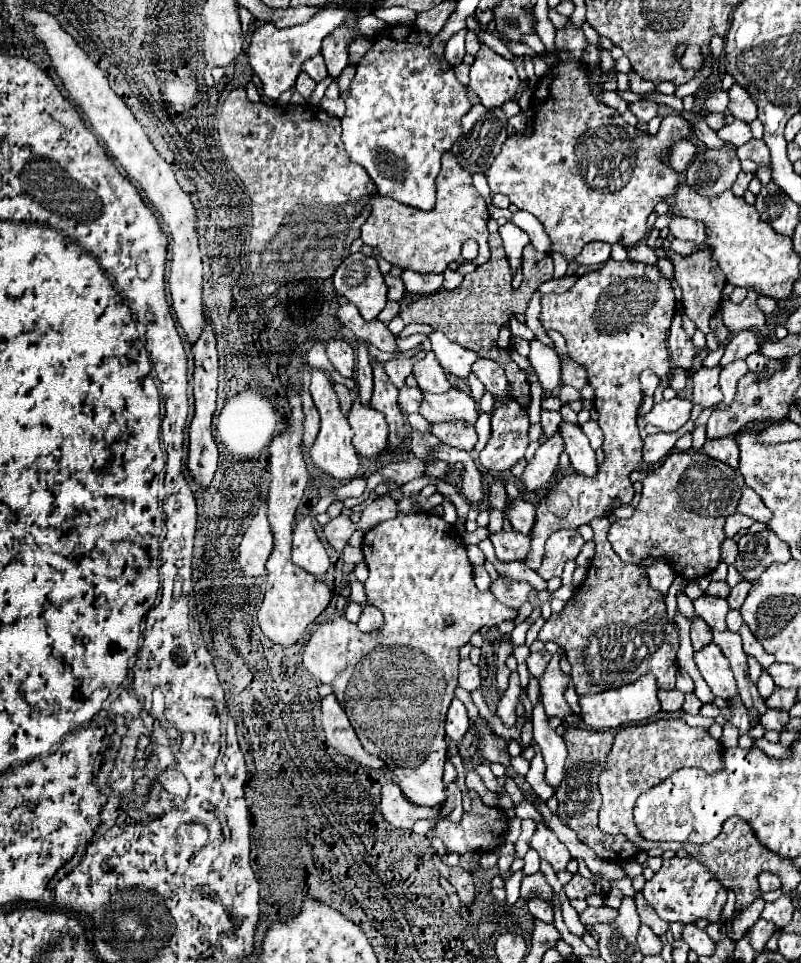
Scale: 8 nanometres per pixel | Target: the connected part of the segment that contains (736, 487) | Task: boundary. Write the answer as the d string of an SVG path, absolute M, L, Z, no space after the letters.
M671 453L661 467L653 469L643 479L643 493L641 501L635 507L635 513L631 519L615 521L609 529L609 543L613 545L613 551L625 561L625 563L639 563L647 557L653 559L667 559L667 563L675 569L677 575L683 579L699 579L709 575L721 561L719 549L725 541L723 525L725 519L731 513L737 513L741 487L745 485L743 475L729 465L711 459L705 453Z

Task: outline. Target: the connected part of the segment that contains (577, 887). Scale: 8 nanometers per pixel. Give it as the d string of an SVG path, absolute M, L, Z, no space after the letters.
M575 874L571 881L563 886L563 891L567 899L585 899L595 893L593 882L583 878L580 874Z

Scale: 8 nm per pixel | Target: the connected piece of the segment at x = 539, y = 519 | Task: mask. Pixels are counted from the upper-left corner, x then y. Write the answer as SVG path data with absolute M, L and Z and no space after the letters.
M609 259L601 271L579 277L571 291L563 295L547 293L541 299L539 321L543 327L559 331L567 341L571 359L587 367L587 381L595 389L593 405L599 411L599 427L605 435L605 461L599 465L595 477L573 477L573 473L565 475L543 497L545 499L539 501L535 525L531 529L531 551L527 553L527 559L523 559L523 563L533 571L541 567L543 545L553 531L563 527L577 529L595 517L607 517L613 511L615 499L619 499L621 505L629 505L635 495L629 473L639 467L643 447L643 439L637 429L637 409L641 403L639 375L643 369L651 369L661 377L671 373L667 331L675 315L675 297L669 281L651 265L647 265L647 275L627 273L635 267L637 265L631 261L619 263Z

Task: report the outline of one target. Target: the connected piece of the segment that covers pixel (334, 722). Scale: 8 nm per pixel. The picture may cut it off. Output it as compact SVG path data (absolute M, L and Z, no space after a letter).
M335 695L321 699L321 713L323 713L321 721L323 721L323 731L327 735L327 743L333 749L343 755L349 755L349 758L355 759L355 761L367 761L365 765L369 765L369 768L372 769L382 769L386 766L382 759L368 753L361 747L347 715L341 709Z

